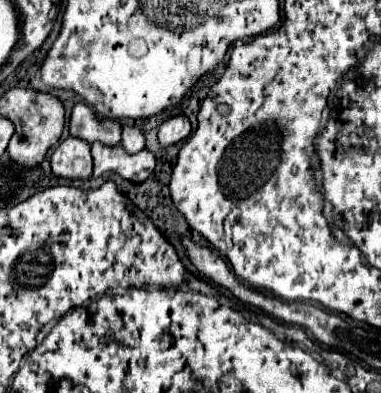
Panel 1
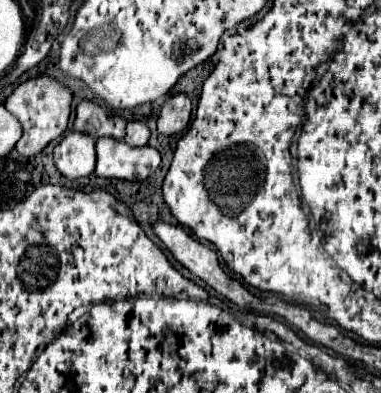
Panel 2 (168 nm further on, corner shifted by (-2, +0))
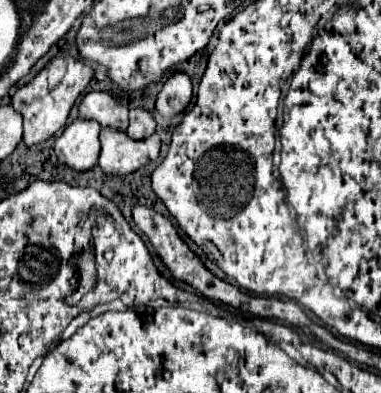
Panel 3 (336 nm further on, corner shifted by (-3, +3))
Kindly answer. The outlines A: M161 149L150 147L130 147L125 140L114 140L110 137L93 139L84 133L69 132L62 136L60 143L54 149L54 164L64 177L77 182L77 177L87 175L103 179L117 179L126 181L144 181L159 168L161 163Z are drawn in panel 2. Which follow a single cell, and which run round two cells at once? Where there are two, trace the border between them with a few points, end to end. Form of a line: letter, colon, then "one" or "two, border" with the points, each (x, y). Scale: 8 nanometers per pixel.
A: two, border (96, 140), (94, 144), (94, 174)

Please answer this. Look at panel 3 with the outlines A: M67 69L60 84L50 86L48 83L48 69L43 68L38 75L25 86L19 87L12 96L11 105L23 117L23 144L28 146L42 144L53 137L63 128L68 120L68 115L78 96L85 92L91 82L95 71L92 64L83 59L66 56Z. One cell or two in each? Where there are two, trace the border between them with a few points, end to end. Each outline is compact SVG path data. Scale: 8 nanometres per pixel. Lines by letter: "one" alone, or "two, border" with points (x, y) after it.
A: one

